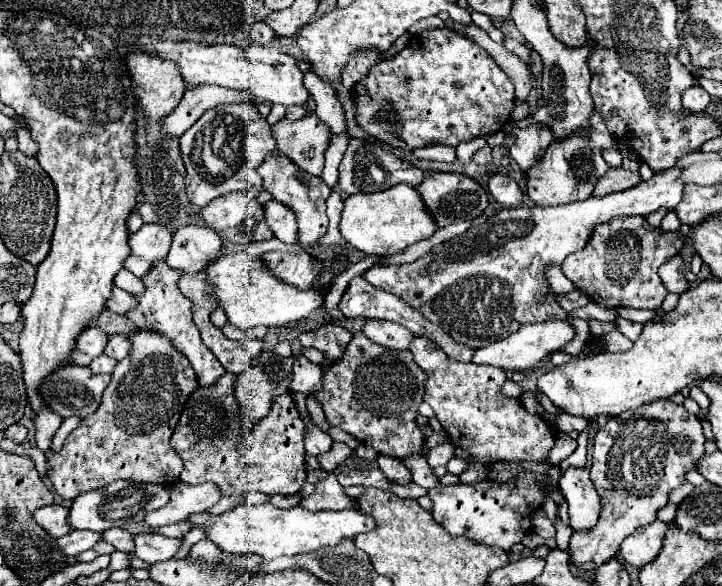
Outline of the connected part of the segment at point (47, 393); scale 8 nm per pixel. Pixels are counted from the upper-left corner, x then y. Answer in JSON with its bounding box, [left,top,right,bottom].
[41,365,109,417]

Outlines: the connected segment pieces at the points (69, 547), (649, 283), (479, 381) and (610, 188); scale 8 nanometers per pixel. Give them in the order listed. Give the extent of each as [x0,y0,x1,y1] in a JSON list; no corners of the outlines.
[[57,531,101,557],[561,217,685,309],[409,337,555,465],[593,169,643,195]]

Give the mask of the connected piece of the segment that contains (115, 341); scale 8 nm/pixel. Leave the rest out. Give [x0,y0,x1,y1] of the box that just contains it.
[105,335,131,361]

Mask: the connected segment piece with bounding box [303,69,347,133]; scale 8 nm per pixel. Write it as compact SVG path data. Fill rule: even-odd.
M311 69L303 75L303 85L317 105L315 115L327 127L331 127L331 133L343 133L343 129L347 129L347 123L345 123L345 109L339 101L337 91L331 89L331 85L323 81L323 77L319 77L317 73L311 73Z

